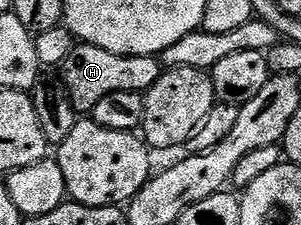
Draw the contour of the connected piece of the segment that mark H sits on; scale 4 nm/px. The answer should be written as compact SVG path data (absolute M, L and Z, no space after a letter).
M77 43L68 57L58 65L59 83L72 100L77 113L91 114L94 106L106 98L106 94L119 92L145 93L158 82L162 64L154 56L119 56L110 50L102 50L93 44Z

